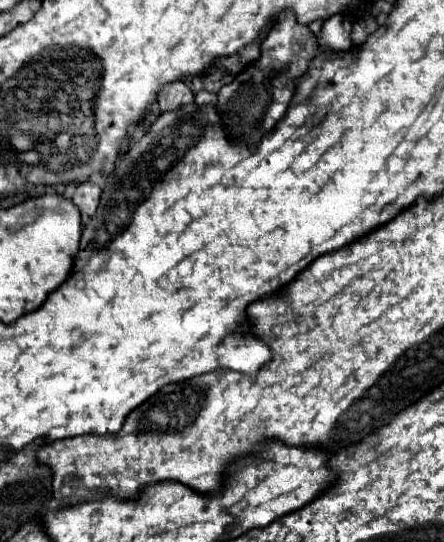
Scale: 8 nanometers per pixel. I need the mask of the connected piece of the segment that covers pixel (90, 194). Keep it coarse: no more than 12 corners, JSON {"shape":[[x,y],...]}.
{"shape":[[93,182],[75,188],[73,204],[91,218],[99,206],[101,188]]}

